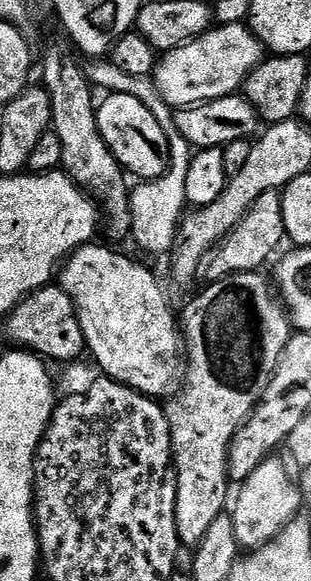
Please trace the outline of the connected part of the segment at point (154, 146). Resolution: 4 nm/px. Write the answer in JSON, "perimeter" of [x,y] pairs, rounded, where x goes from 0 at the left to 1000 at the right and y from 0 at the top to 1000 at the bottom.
{"perimeter":[[[344,160],[315,176],[305,196],[312,219],[383,282],[424,306],[482,308],[511,305],[550,279],[550,248],[537,243],[531,225],[505,205],[492,205],[492,191],[453,177],[453,170],[428,170],[428,164]]]}

